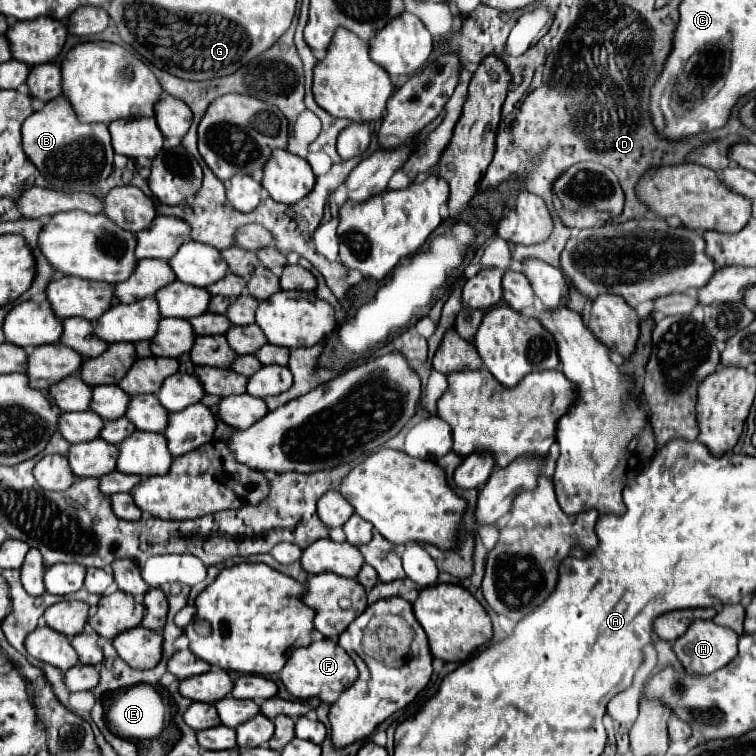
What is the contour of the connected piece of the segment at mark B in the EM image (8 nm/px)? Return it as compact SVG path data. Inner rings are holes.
M57 96L41 110L35 110L25 118L23 128L23 152L41 172L41 176L55 188L65 192L81 190L83 186L105 180L113 170L111 136L105 124L83 124L77 120L69 100Z

